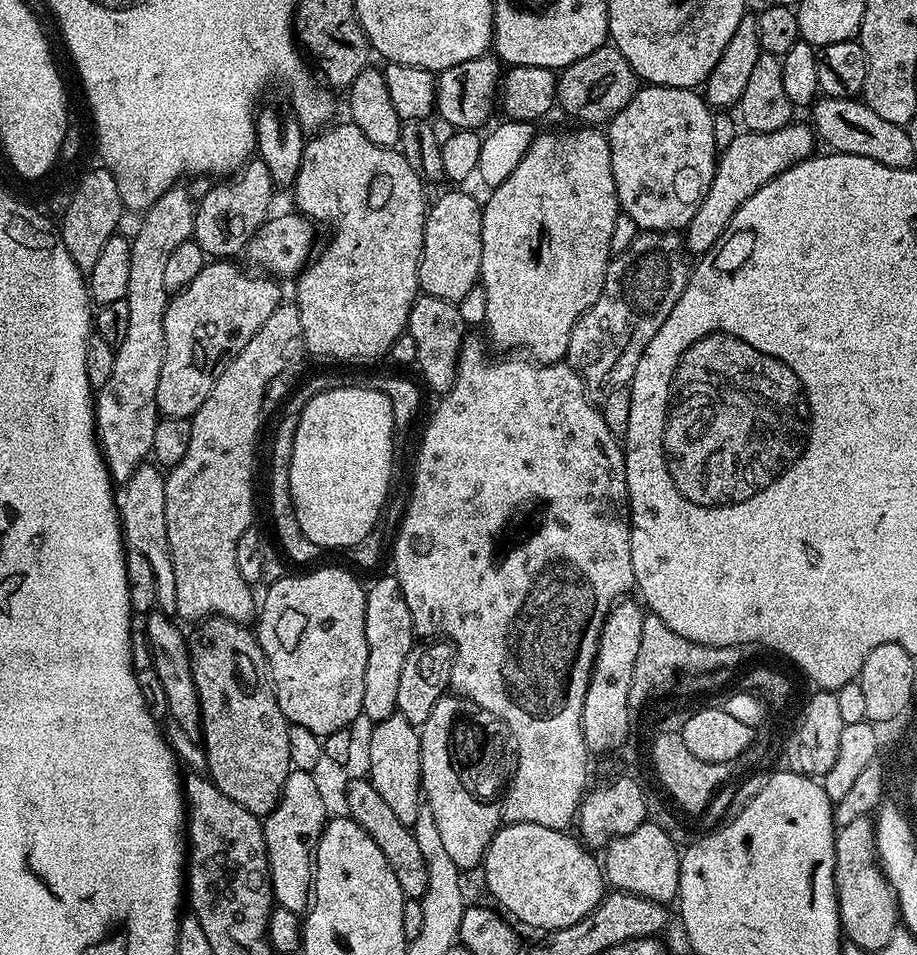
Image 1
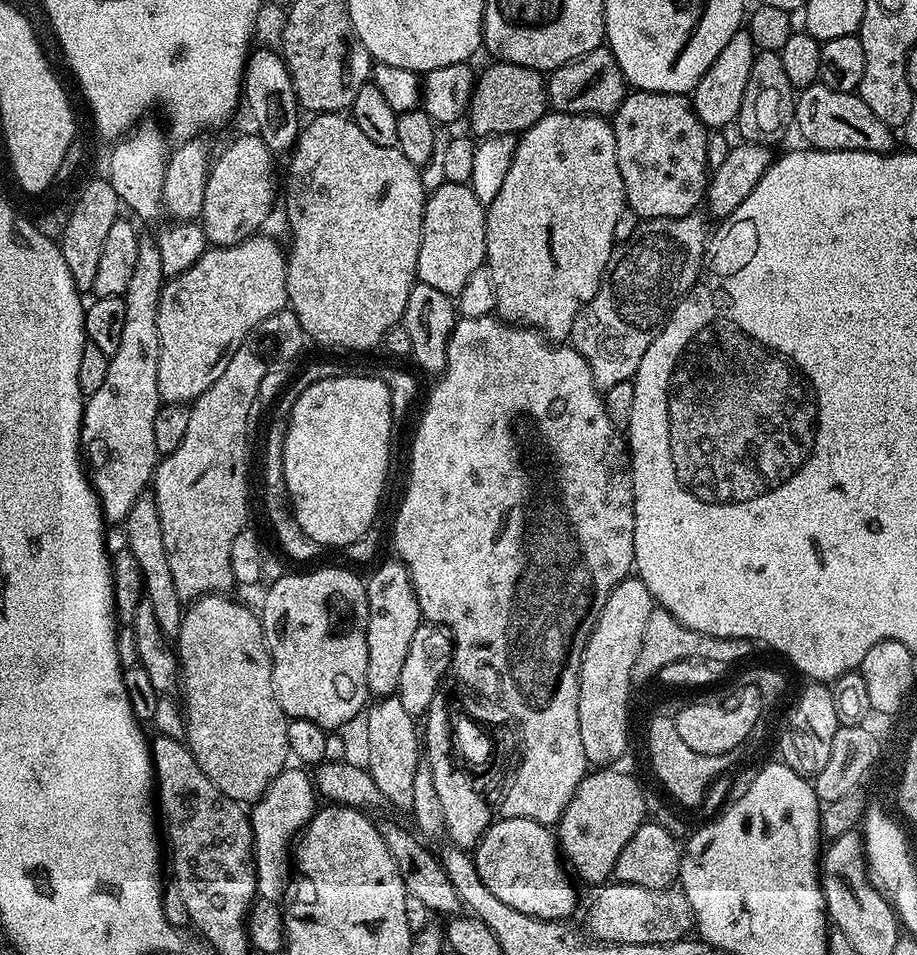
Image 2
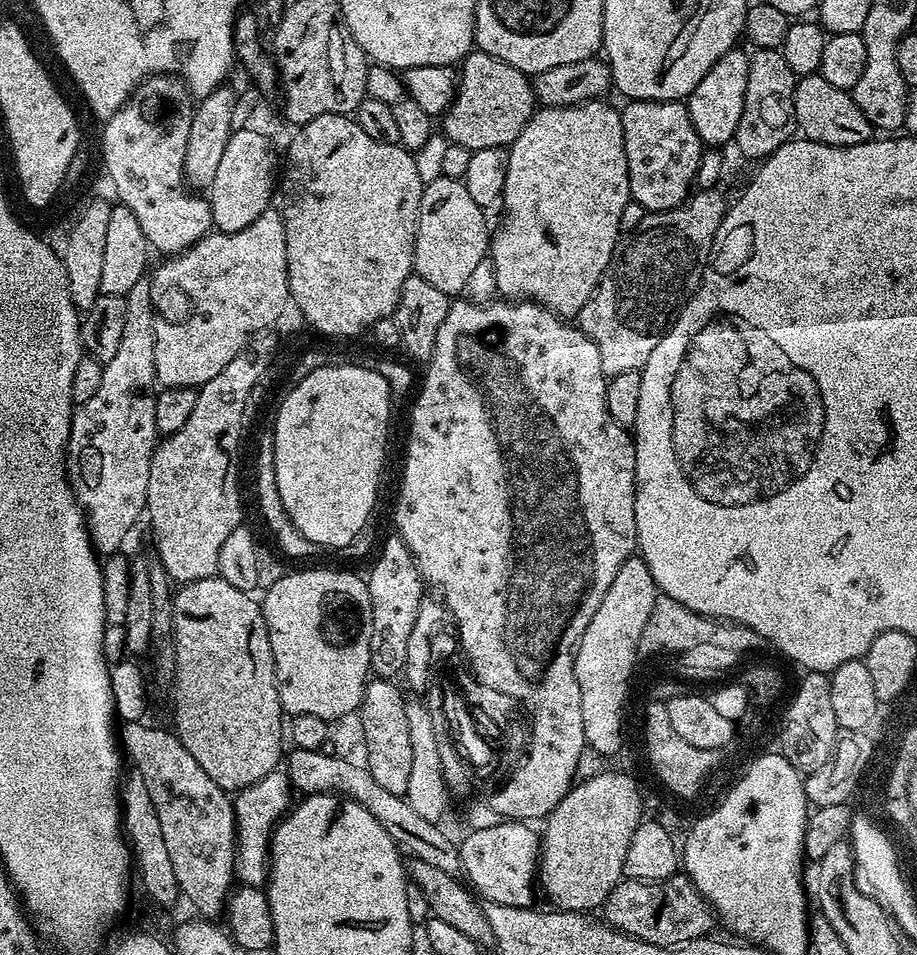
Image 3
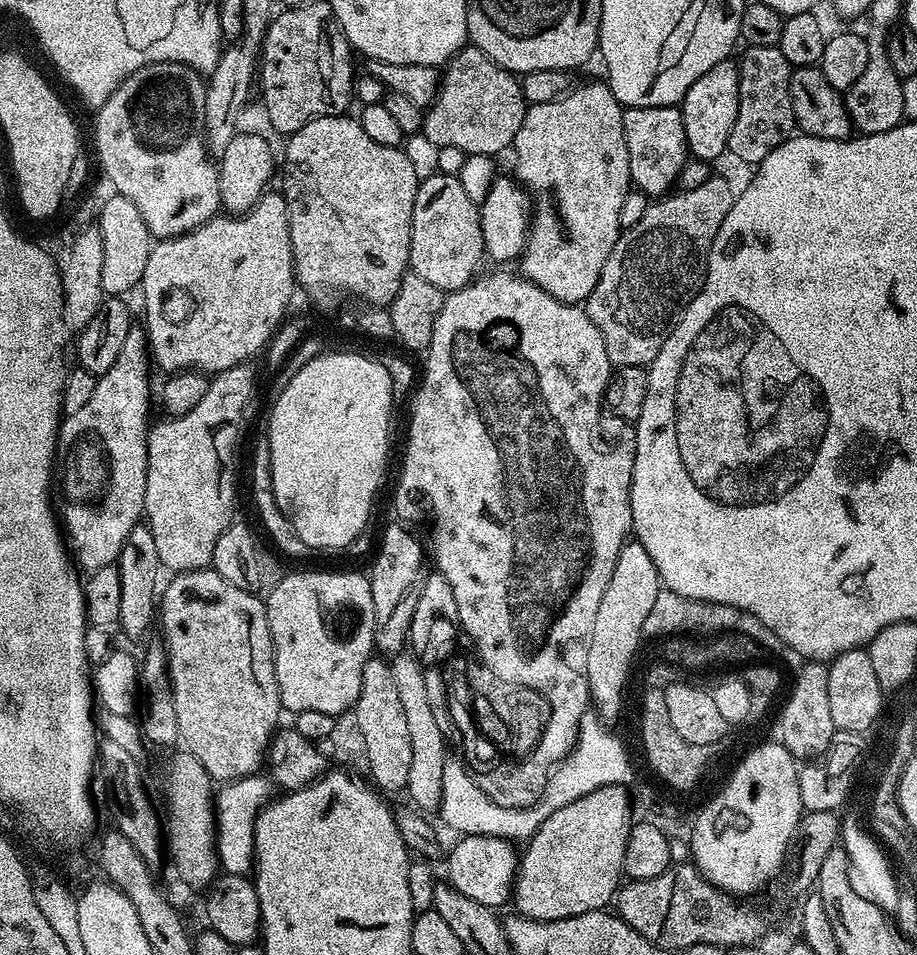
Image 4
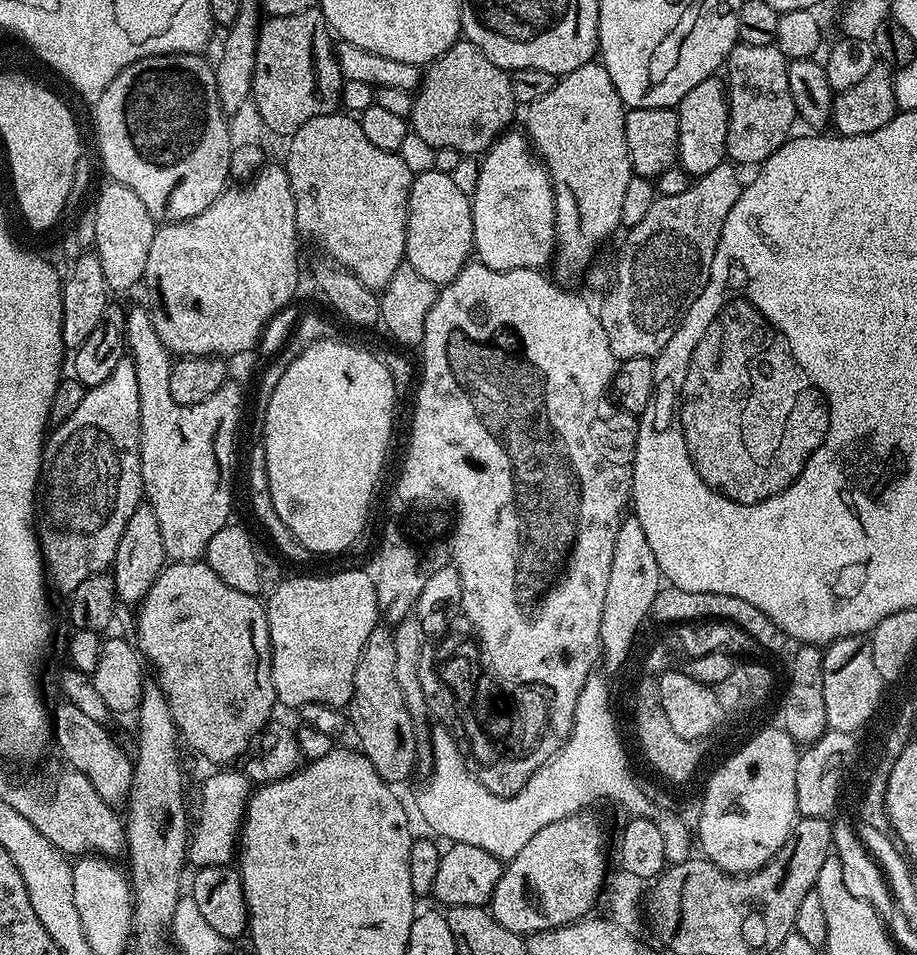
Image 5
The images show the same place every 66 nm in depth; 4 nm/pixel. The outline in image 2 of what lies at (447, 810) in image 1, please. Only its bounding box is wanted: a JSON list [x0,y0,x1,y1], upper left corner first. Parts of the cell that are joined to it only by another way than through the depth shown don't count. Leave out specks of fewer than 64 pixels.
[422,691,494,850]

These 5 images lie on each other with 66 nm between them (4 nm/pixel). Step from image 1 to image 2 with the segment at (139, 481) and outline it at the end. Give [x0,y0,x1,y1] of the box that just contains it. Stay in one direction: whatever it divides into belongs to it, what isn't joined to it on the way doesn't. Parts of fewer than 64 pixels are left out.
[122,490,186,638]

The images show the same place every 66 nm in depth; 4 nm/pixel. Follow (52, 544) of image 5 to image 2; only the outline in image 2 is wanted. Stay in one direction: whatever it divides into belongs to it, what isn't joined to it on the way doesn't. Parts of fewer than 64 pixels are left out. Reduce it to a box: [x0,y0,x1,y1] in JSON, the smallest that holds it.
[80,239,165,522]

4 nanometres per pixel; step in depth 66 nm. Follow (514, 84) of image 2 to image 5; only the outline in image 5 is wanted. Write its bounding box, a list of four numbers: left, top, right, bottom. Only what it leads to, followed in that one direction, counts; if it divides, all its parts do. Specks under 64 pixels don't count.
[410,39,518,158]

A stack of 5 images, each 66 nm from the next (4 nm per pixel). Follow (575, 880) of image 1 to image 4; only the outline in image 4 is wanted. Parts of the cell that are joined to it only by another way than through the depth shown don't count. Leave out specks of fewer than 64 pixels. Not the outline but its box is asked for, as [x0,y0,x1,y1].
[447,836,518,910]

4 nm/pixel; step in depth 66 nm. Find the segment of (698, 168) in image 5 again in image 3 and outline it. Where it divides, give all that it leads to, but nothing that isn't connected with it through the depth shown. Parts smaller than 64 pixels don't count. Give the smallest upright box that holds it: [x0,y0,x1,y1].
[686,46,749,146]

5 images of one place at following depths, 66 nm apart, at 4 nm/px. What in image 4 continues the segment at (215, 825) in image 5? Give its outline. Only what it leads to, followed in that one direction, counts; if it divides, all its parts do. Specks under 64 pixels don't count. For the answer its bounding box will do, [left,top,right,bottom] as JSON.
[215,774,274,876]

